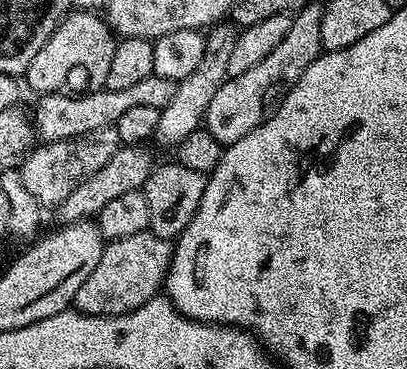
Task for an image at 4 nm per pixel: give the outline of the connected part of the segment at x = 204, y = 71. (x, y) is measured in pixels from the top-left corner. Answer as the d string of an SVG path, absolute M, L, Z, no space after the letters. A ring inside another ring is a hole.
M215 25L205 32L206 48L204 49L204 61L188 77L177 80L178 88L176 97L168 101L160 111L160 121L154 130L153 142L159 143L162 147L177 148L188 133L192 133L197 127L203 126L206 114L208 113L208 104L212 102L212 97L220 85L224 85L228 78L228 56L232 54L232 45L236 34L233 26Z

